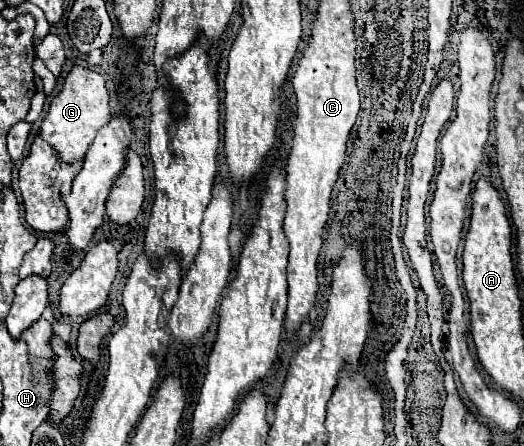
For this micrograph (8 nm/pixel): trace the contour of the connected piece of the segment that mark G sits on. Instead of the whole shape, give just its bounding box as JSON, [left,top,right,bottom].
[41,66,111,164]

